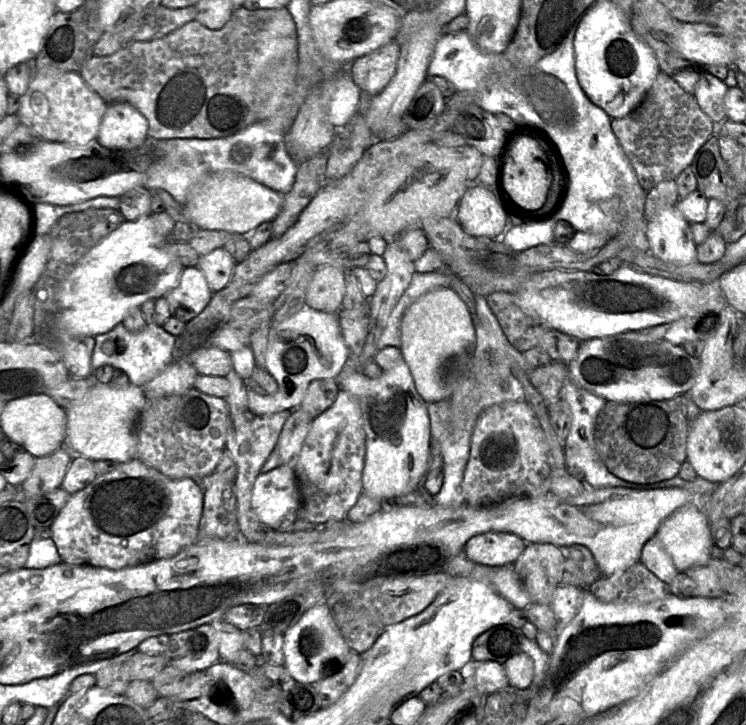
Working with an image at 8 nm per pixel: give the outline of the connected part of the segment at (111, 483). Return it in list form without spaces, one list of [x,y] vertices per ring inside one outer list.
[[[132,459],[119,465],[111,472],[98,475],[84,489],[72,494],[69,501],[60,511],[54,523],[50,526],[52,538],[56,544],[62,562],[71,565],[85,565],[110,570],[119,570],[126,567],[134,567],[146,564],[155,560],[173,557],[183,549],[189,547],[199,538],[199,524],[203,510],[203,480],[196,483],[193,479],[171,479],[163,475],[156,469],[144,464],[139,459]]]

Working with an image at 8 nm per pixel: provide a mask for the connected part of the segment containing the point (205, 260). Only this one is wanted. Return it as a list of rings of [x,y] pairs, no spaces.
[[[223,247],[201,256],[197,268],[201,270],[208,287],[214,293],[230,283],[236,265],[235,260]]]

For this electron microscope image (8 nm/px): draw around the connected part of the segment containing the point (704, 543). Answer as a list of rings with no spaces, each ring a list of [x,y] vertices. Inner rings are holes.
[[[689,503],[674,511],[662,521],[655,535],[672,558],[678,572],[684,572],[694,566],[707,565],[711,558],[714,543],[710,523],[698,503]]]

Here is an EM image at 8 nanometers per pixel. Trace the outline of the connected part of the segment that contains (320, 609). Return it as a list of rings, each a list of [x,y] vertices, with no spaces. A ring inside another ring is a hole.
[[[324,601],[306,611],[294,626],[283,634],[284,667],[296,682],[312,684],[315,681],[331,675],[332,670],[335,670],[338,665],[340,667],[346,663],[351,652],[353,651],[342,637],[338,625]]]

